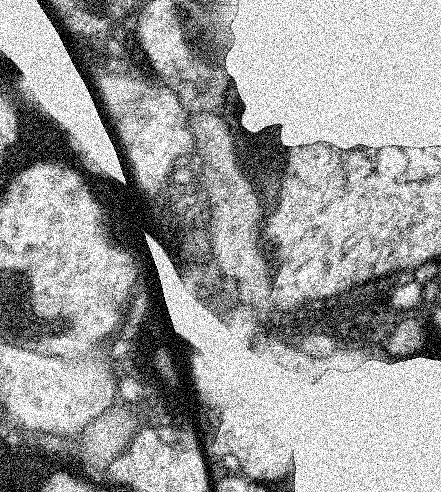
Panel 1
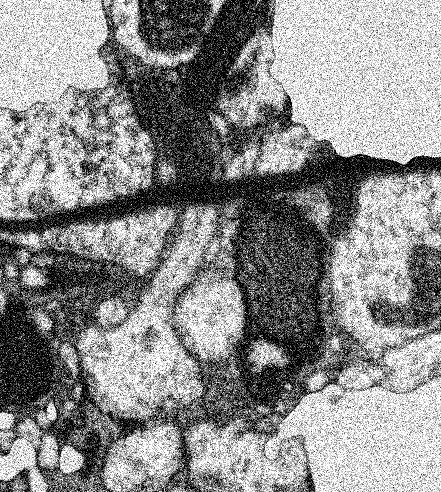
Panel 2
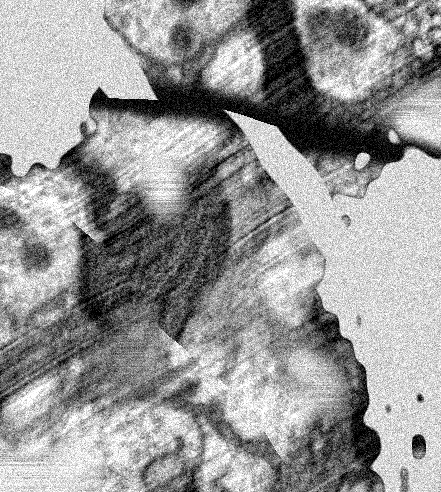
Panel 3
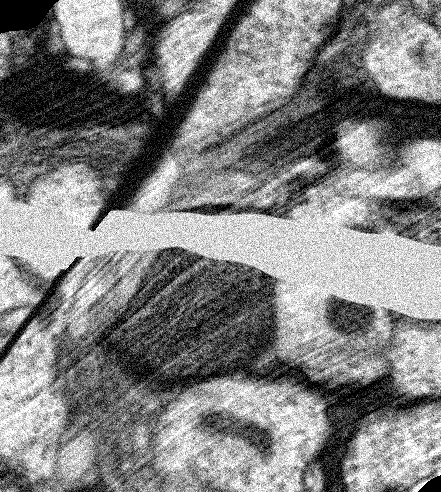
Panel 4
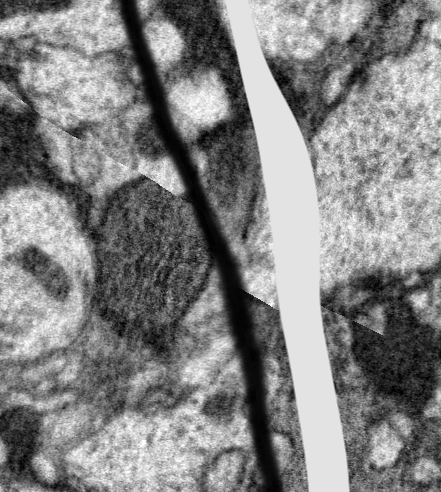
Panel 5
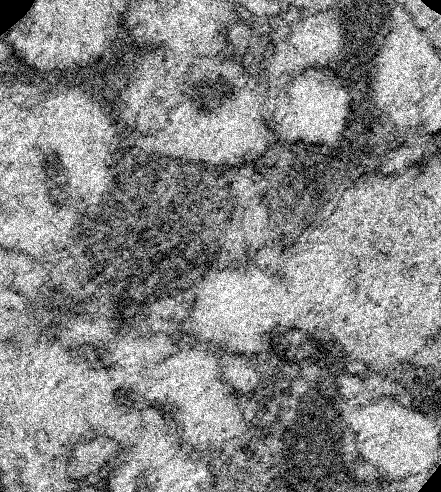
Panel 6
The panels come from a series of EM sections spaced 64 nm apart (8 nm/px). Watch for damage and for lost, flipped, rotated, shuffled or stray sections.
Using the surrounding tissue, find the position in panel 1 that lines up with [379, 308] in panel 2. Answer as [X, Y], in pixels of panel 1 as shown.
[67, 319]

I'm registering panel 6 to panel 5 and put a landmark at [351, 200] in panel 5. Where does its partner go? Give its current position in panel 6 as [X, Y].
[347, 264]

